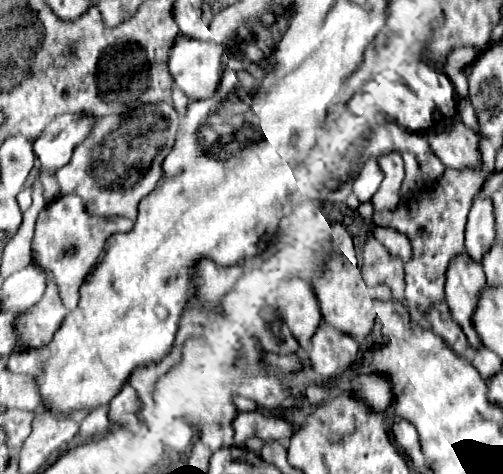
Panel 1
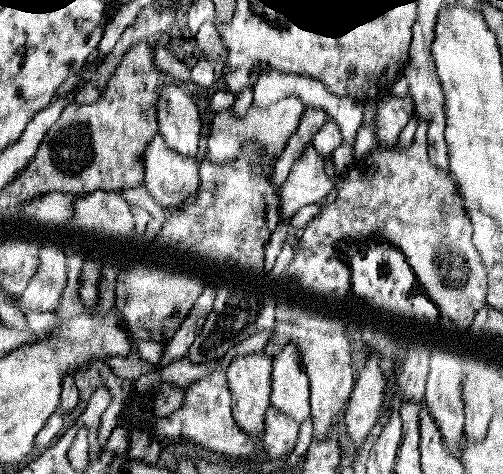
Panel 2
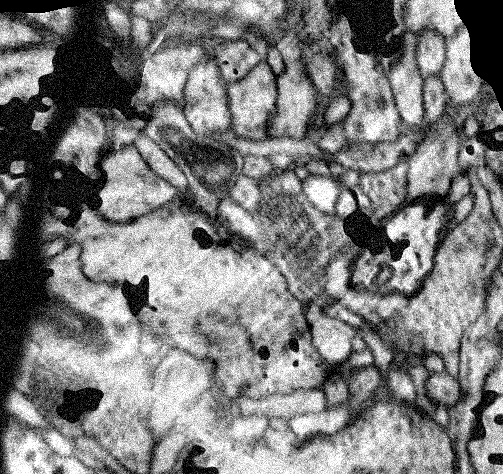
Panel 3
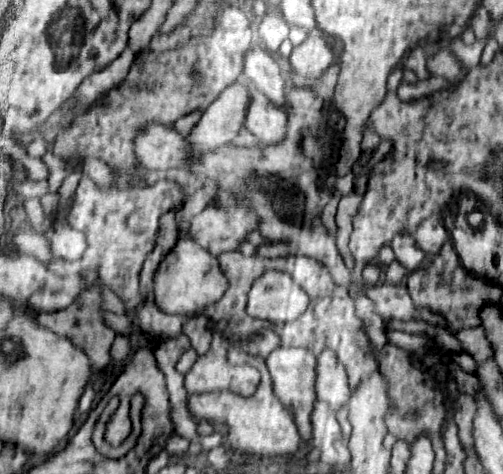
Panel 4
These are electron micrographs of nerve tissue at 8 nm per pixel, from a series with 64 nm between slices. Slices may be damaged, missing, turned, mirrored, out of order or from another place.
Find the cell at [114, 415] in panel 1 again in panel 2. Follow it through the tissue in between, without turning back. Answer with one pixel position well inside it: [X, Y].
[70, 392]

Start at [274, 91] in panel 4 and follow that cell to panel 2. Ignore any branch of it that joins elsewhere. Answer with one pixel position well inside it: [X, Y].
[178, 119]

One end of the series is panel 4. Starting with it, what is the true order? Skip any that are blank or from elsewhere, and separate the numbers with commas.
4, 2, 3, 1

